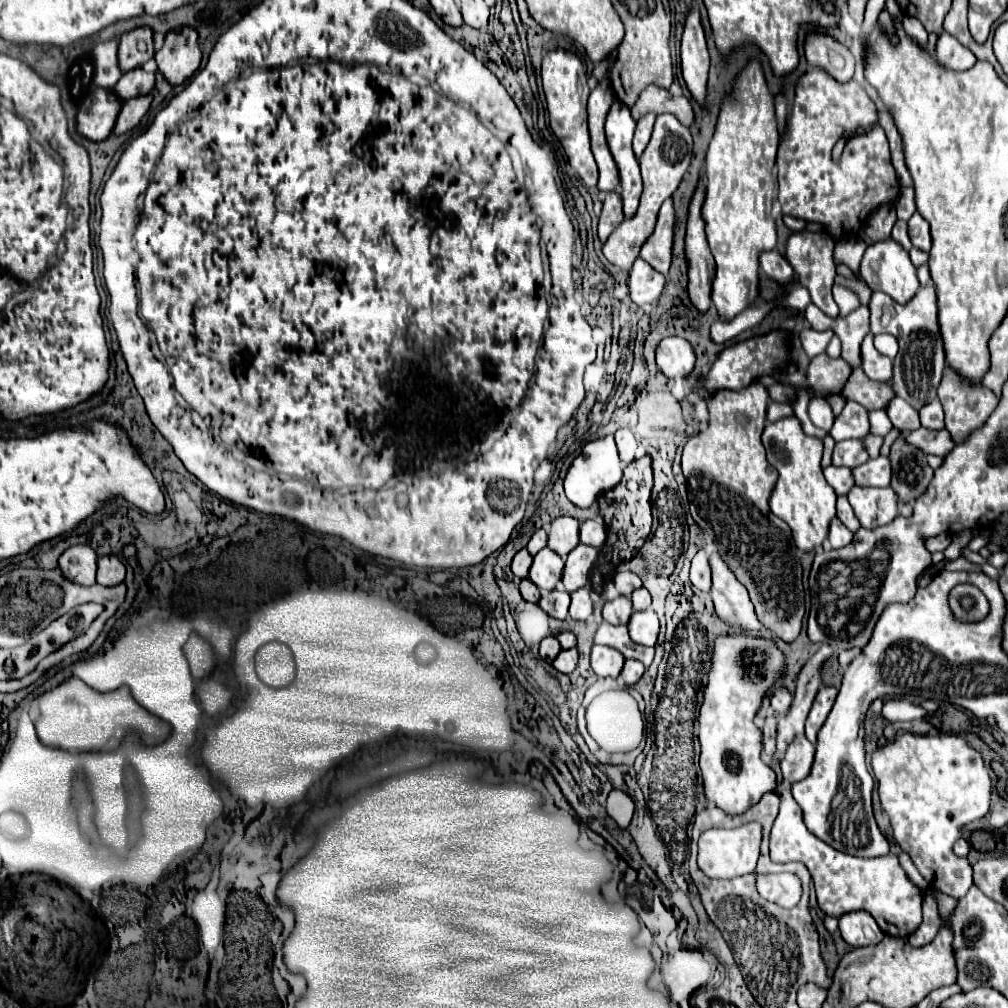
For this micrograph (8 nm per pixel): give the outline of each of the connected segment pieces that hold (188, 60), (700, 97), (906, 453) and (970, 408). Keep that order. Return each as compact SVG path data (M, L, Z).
M185 26L181 32L169 32L163 48L155 54L159 72L171 86L189 80L201 64L201 50L197 46L197 32Z
M691 8L685 18L685 28L681 36L681 68L689 92L697 102L703 104L709 72L709 54L697 8Z
M901 432L891 446L891 488L895 488L901 502L915 502L931 482L933 468L927 464L927 454L911 446L905 440L905 434L907 432Z
M951 366L945 368L943 380L939 384L939 400L945 410L945 428L951 432L955 444L963 442L967 438L967 432L971 432L971 428L979 428L979 424L987 420L987 416L995 410L995 404L999 402L997 396L989 388L969 382L961 374L957 374Z

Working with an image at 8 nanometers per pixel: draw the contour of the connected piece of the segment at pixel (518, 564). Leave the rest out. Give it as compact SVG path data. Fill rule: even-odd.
M527 548L519 550L513 558L513 564L511 564L511 570L517 578L527 578L529 576L529 568L531 568L531 562L533 562L533 556L527 552Z

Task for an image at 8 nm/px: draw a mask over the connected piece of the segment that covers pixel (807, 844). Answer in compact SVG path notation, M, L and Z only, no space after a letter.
M805 734L795 736L795 740L789 744L785 756L780 762L783 782L777 785L775 792L781 796L781 810L779 816L773 822L771 834L769 834L769 848L771 848L771 860L776 863L803 862L811 878L815 882L817 890L817 902L819 908L827 916L841 916L851 910L867 910L879 924L879 928L885 934L891 936L903 936L907 938L913 934L921 924L921 902L923 892L907 878L905 870L899 866L899 860L895 854L885 854L879 858L857 858L851 854L843 854L817 836L813 836L801 818L801 808L795 804L789 786L801 778L805 778L813 764L813 752L815 746L805 738Z

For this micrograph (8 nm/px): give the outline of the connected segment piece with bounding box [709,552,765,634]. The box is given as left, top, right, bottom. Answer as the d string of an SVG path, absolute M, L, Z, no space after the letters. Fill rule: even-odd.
M717 552L709 558L713 570L713 588L711 598L715 602L715 612L721 620L727 620L735 630L759 632L765 634L763 624L757 620L753 604L749 600L747 588L735 578Z

